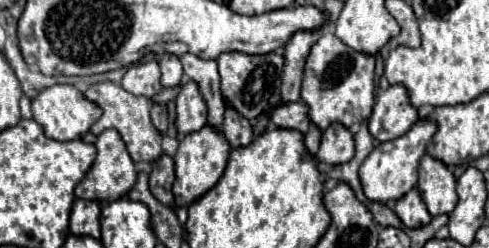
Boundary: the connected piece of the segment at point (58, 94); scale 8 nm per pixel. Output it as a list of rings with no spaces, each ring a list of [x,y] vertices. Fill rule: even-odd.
[[[54,84],[50,88],[44,88],[34,100],[32,100],[32,114],[38,124],[44,126],[44,132],[48,138],[54,140],[78,140],[84,136],[90,126],[102,116],[102,110],[98,104],[90,102],[82,90],[78,90],[72,84]]]

